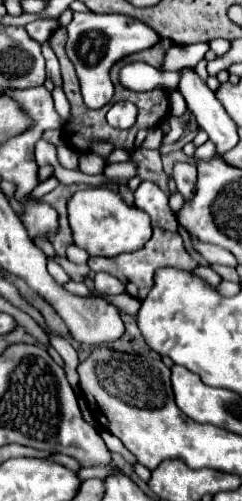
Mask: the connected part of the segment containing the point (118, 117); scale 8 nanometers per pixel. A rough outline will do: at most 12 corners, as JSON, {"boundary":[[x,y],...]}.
{"boundary":[[115,102],[107,112],[111,128],[135,126],[137,108],[131,102]]}

